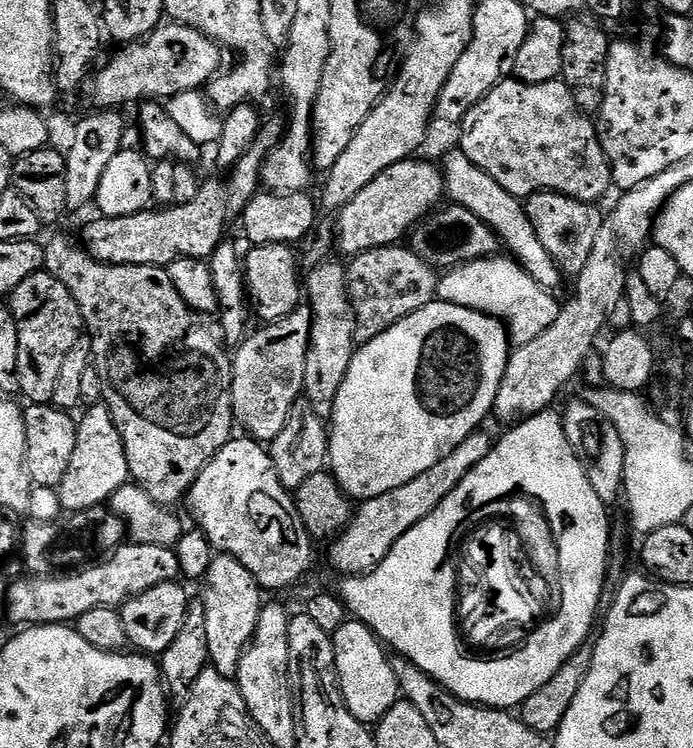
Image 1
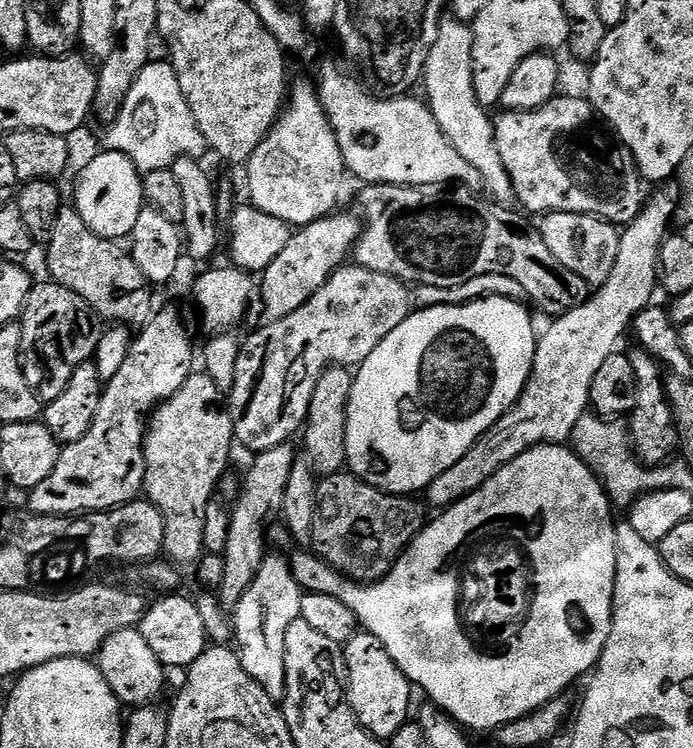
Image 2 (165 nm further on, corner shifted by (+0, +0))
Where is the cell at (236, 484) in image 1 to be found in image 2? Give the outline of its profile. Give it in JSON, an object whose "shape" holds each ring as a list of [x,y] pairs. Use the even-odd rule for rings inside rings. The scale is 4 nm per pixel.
{"shape":[[[540,444],[536,448],[527,448],[521,456],[514,458],[514,462],[498,470],[498,474],[494,474],[490,482],[471,492],[466,499],[443,509],[433,524],[432,521],[425,523],[420,535],[380,580],[364,583],[351,576],[345,576],[312,550],[296,550],[300,552],[290,556],[290,563],[294,578],[305,592],[330,594],[338,598],[338,602],[346,602],[346,606],[350,606],[350,610],[354,610],[354,614],[360,620],[361,629],[374,634],[374,638],[378,638],[378,642],[386,646],[386,654],[394,658],[394,662],[404,671],[408,681],[428,695],[427,699],[431,703],[447,712],[455,723],[465,729],[473,728],[476,732],[484,732],[487,728],[502,728],[505,724],[538,710],[555,696],[565,695],[575,680],[583,681],[600,661],[600,655],[612,629],[612,599],[616,577],[616,524],[614,519],[612,520],[612,511],[614,508],[609,501],[608,493],[604,491],[596,473],[580,461],[571,447],[564,444]]]}

